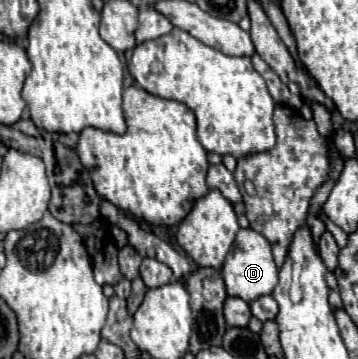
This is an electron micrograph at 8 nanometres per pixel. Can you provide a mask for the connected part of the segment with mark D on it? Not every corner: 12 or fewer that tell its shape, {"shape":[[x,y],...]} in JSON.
{"shape":[[241,229],[221,267],[229,297],[271,295],[271,245]]}

